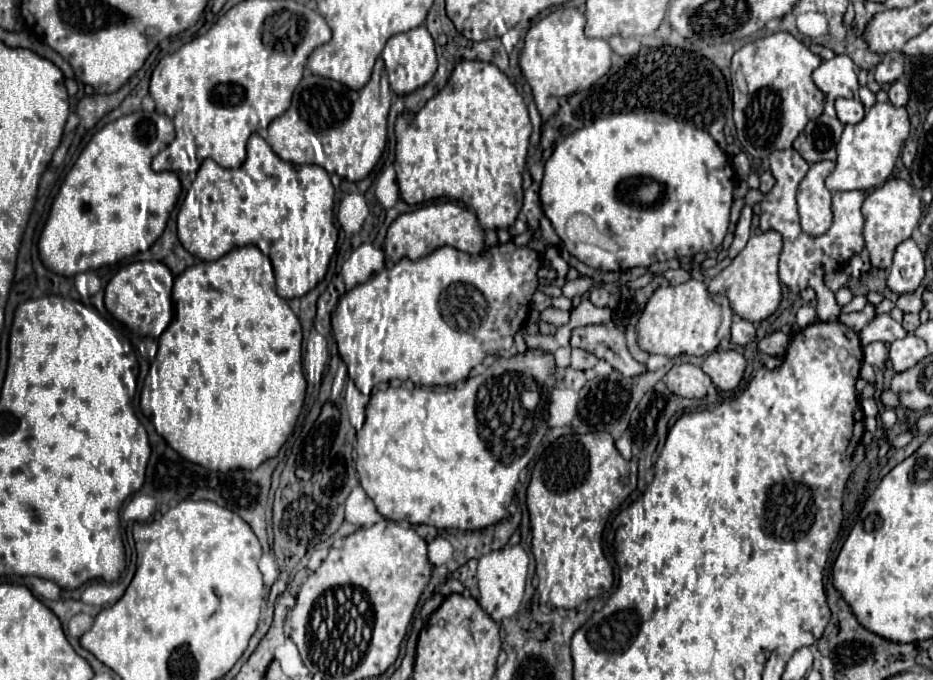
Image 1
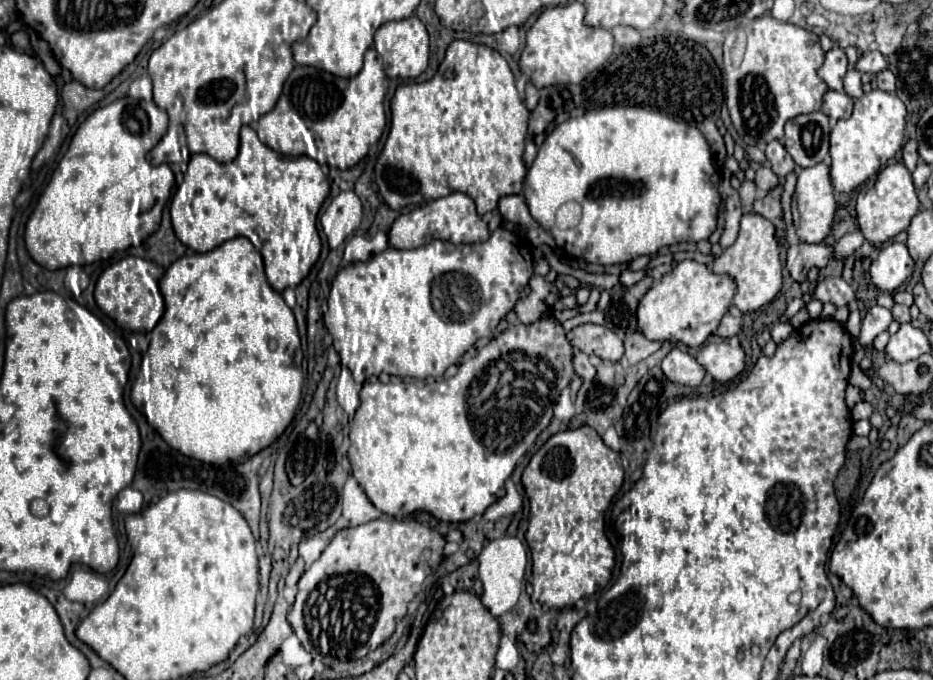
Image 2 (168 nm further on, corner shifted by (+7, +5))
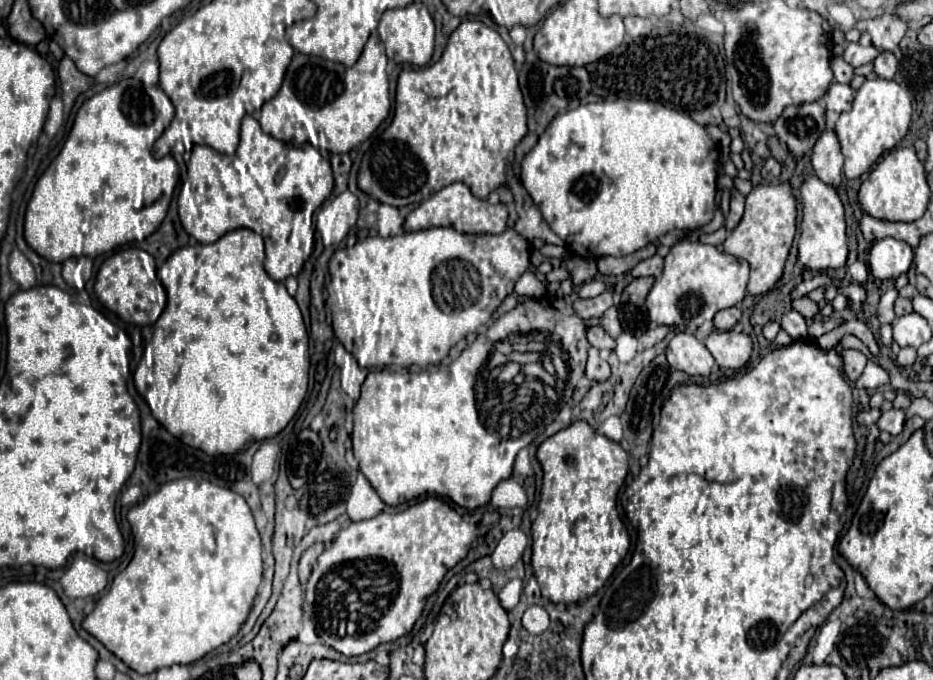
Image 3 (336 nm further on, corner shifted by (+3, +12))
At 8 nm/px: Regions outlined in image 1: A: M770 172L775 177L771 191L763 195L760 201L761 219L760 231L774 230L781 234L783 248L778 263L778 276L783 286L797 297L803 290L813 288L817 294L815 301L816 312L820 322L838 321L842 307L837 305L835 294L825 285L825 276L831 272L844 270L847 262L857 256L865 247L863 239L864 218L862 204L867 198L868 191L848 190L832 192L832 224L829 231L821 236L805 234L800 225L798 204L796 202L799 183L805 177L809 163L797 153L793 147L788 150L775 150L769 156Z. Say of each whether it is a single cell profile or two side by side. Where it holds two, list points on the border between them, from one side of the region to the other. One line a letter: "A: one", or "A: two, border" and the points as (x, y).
A: one

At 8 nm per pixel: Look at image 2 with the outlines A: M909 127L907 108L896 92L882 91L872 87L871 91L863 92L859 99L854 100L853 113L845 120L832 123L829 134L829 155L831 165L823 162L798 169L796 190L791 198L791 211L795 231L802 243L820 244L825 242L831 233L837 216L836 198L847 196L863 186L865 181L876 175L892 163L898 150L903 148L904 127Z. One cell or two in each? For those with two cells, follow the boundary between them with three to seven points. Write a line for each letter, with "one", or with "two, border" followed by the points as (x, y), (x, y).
A: two, border (829, 167), (828, 173), (831, 184), (838, 195)

